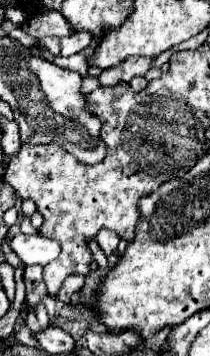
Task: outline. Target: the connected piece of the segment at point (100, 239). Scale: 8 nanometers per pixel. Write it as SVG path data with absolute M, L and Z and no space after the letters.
M100 230L100 232L96 234L96 242L98 242L98 246L102 248L102 252L104 252L106 256L110 256L110 254L116 250L118 240L120 239L120 236L116 232L108 232L108 230Z

